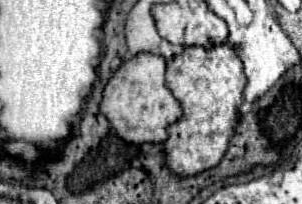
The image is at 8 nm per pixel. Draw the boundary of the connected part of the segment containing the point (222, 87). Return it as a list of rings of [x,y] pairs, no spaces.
[[[220,44],[210,50],[186,46],[182,54],[168,60],[166,86],[182,108],[182,118],[168,126],[168,140],[164,142],[166,166],[176,176],[196,176],[214,168],[228,148],[228,140],[236,124],[236,110],[246,86],[240,58],[228,44]]]

